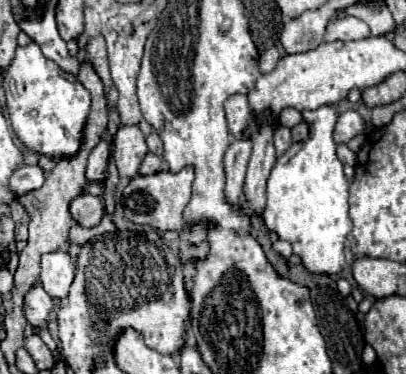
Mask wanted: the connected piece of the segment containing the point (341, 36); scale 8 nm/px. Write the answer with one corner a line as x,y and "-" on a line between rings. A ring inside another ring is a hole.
348,16
344,18
332,18
326,26
326,34
324,40
326,42
334,42
334,40
360,40
360,38
368,38
370,30
366,24
358,22
356,24
348,24

